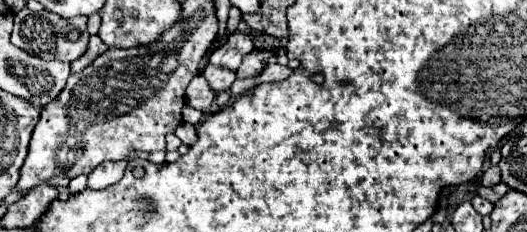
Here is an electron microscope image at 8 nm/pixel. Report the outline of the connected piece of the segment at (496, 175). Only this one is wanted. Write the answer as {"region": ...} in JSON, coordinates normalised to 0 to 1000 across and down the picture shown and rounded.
{"region":[[[932,711],[920,746],[917,746],[917,780],[913,797],[920,806],[932,806],[932,797],[943,797],[951,780],[951,728],[943,711]]]}

